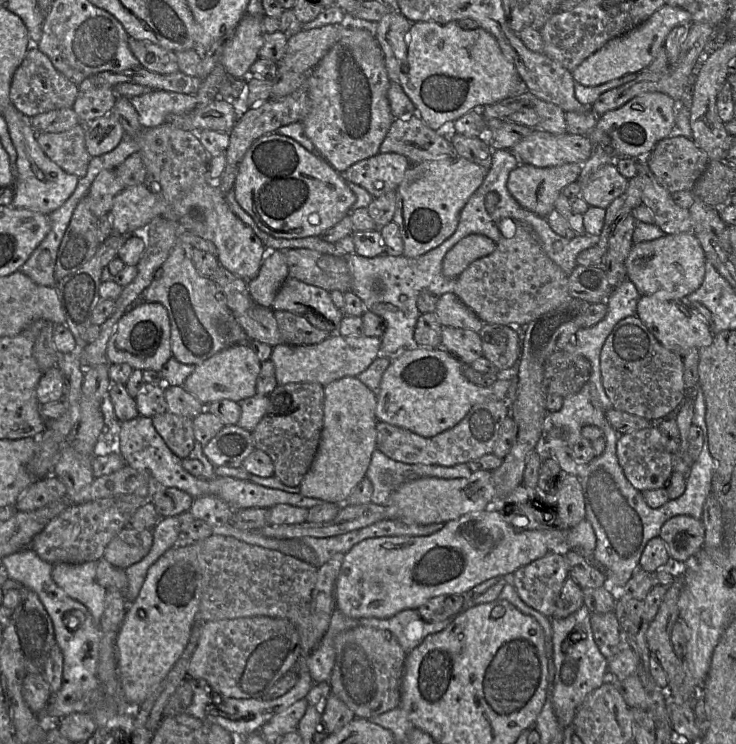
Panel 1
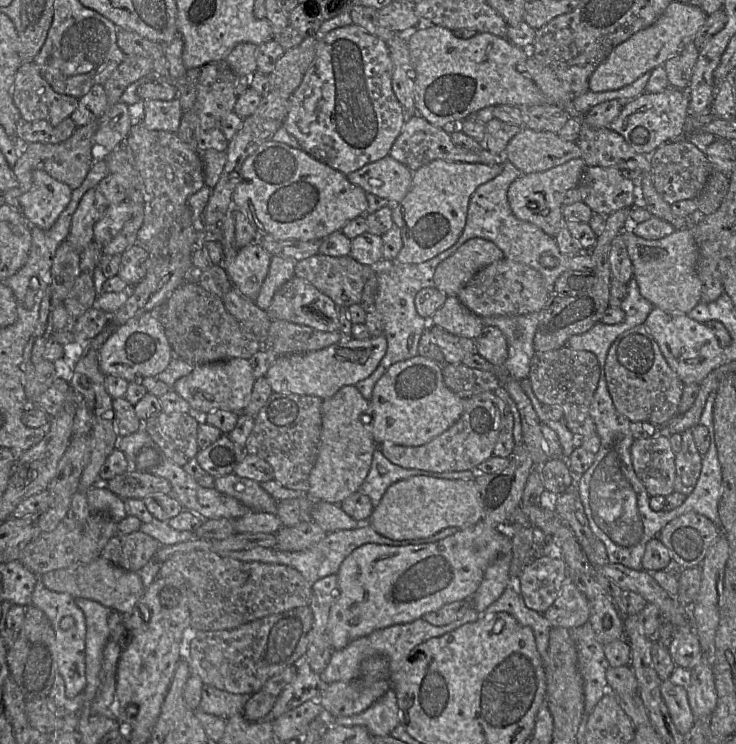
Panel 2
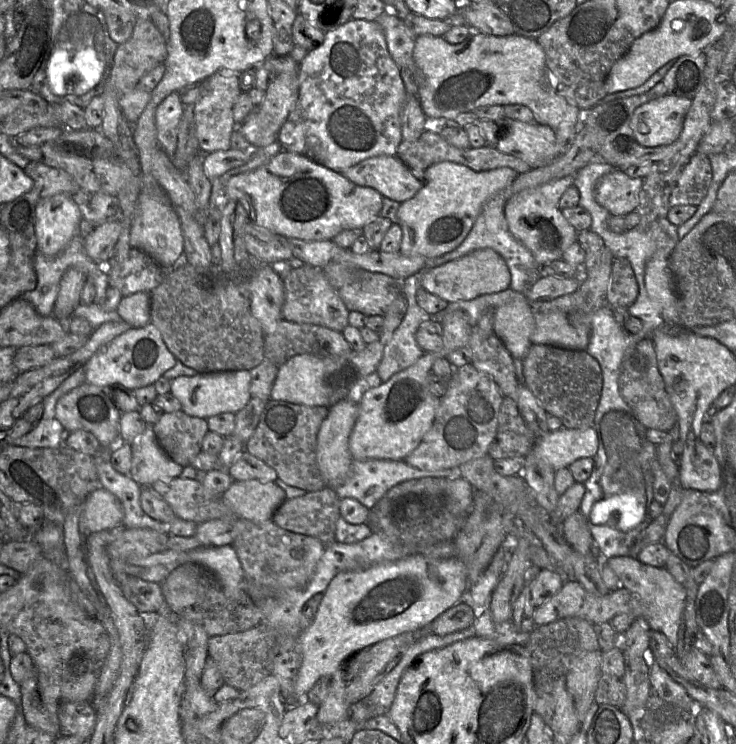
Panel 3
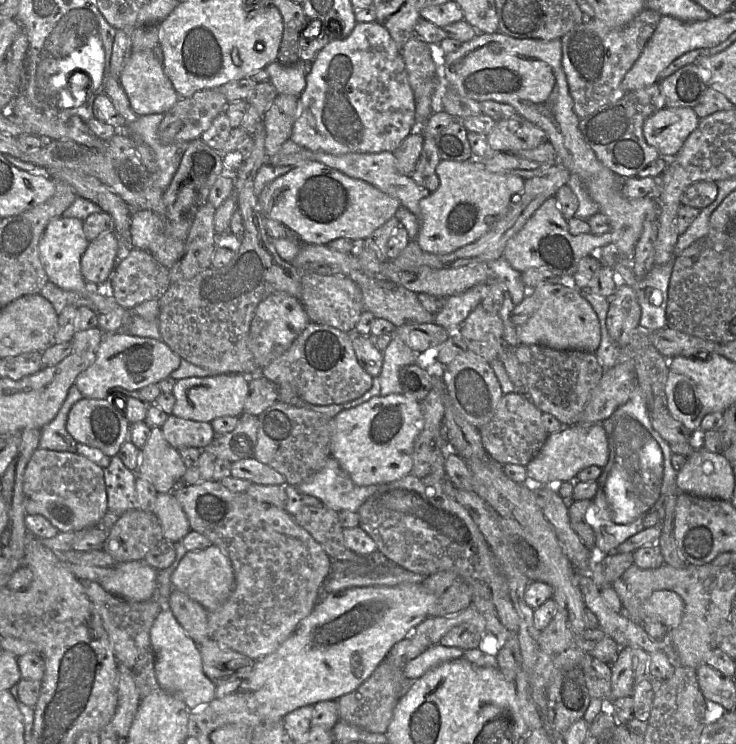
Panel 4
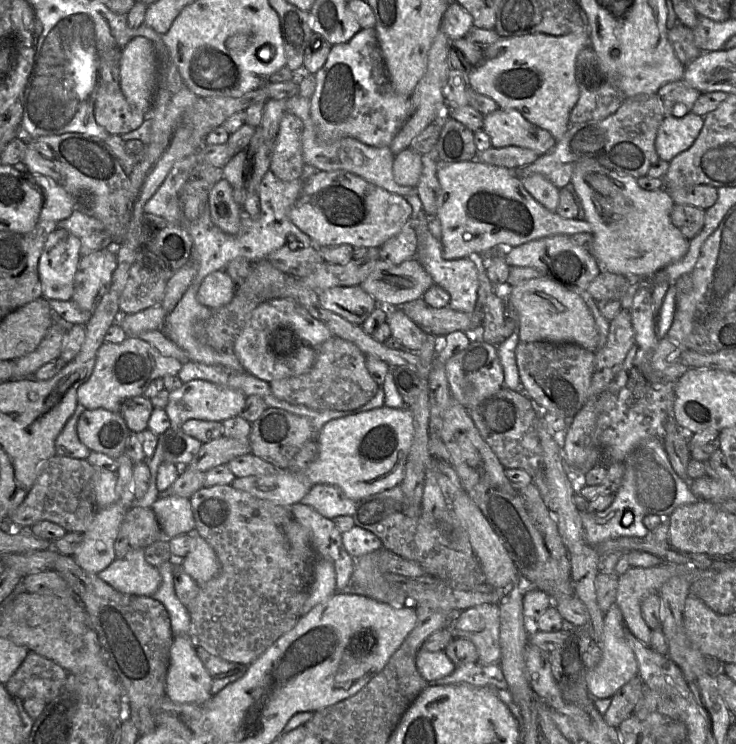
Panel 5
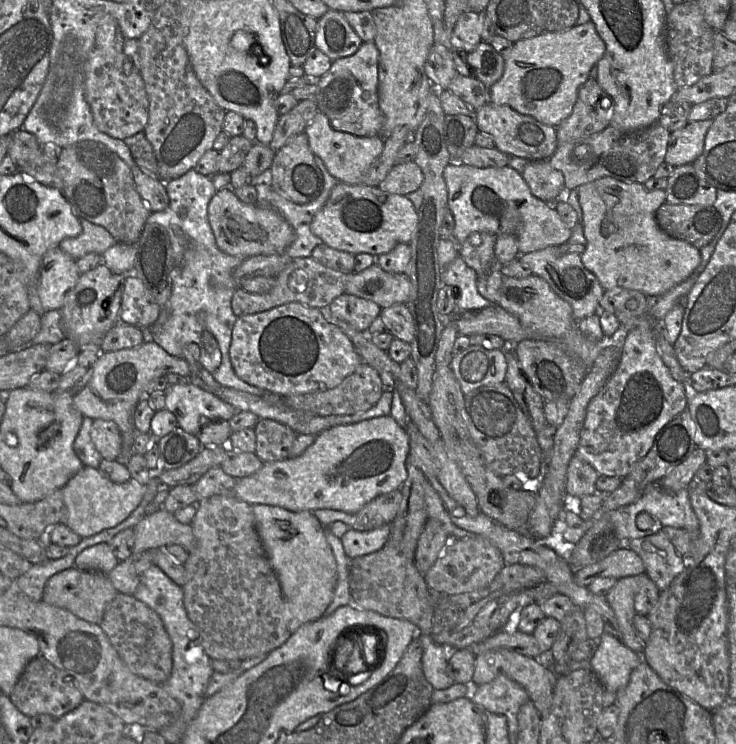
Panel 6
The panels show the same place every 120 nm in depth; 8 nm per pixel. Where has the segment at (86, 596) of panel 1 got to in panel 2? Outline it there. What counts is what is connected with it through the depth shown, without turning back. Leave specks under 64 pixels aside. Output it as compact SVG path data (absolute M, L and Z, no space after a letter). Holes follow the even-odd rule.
M74 598L74 600L86 618L86 687L80 710L88 710L100 685L103 649L110 638L108 620L111 609L85 598Z

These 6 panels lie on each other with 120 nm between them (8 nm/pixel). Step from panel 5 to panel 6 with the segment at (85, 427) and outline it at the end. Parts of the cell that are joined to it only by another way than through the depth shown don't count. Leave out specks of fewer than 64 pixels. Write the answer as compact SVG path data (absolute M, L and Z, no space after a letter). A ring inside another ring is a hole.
M94 419L90 436L102 458L106 460L117 459L122 449L122 435L115 422Z

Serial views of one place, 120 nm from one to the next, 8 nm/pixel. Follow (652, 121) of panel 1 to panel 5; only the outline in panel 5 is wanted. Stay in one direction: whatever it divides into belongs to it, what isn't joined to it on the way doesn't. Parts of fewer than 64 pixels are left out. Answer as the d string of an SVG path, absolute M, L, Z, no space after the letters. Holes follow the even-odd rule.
M692 111L683 117L666 116L659 126L655 139L659 159L669 163L676 155L691 147L703 124L703 116Z

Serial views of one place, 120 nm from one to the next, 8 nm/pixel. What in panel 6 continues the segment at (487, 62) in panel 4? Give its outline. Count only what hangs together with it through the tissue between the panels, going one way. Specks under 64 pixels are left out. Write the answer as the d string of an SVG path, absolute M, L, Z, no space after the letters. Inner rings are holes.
M592 21L567 30L517 41L510 48L499 52L505 61L504 72L502 77L489 87L489 100L496 105L508 105L544 124L558 127L572 113L580 86L589 78L591 70L603 57L605 50L606 45ZM612 177L582 184L576 190L583 212L582 224L586 238L581 260L595 274L604 290L622 287L647 296L659 296L684 281L699 266L700 250L687 241L668 235L656 220L658 208L666 202L665 190L648 190L642 183L624 182Z

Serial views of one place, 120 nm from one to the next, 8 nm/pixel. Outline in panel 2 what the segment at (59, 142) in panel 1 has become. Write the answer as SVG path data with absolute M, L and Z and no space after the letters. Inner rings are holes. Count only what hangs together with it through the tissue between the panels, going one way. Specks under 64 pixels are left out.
M97 119L83 127L78 127L70 138L58 144L41 142L25 144L19 141L20 157L13 167L13 173L18 185L3 194L4 204L20 209L19 198L22 194L30 190L32 186L32 172L37 169L44 170L51 177L67 184L73 190L79 188L94 163L102 157L102 151L95 143L95 135L99 126L100 119Z

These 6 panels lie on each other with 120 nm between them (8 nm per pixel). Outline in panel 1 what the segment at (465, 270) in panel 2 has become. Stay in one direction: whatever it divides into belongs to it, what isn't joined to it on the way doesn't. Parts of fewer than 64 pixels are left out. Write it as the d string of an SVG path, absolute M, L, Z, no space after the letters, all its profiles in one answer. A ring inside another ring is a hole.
M470 234L457 242L444 256L442 273L456 279L473 261L491 254L496 243L483 234Z

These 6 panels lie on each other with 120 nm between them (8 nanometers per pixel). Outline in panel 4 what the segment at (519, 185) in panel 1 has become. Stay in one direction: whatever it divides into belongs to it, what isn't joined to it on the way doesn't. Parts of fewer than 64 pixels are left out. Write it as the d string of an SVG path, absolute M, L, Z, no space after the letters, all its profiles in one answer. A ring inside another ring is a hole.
M551 196L535 211L524 227L507 242L502 256L512 268L521 273L531 268L546 268L561 279L570 279L576 273L582 258L594 255L596 249L611 242L611 232L572 235L569 232L568 220L559 209L556 196Z

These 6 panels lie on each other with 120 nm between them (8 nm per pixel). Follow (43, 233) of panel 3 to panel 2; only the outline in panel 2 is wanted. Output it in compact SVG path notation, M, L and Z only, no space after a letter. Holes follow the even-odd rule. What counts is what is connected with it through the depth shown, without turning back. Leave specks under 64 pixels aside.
M34 170L30 190L19 198L20 210L31 227L49 229L69 205L73 191L44 170Z

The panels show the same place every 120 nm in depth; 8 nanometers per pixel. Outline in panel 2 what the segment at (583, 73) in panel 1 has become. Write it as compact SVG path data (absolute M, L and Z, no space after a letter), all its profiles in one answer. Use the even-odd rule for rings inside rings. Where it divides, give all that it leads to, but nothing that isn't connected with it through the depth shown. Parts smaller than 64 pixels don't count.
M672 1L654 24L636 32L613 49L607 59L591 75L589 89L593 92L618 90L633 83L644 73L664 65L687 43L693 42L694 36L707 17L698 7Z

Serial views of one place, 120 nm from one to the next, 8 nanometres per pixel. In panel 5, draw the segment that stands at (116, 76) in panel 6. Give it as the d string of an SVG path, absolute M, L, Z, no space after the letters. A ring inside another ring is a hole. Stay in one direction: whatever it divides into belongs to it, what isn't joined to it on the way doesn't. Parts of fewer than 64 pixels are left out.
M100 83L96 93L94 107L94 116L96 122L103 127L109 134L122 135L138 129L146 115L135 110L126 100L120 84Z

